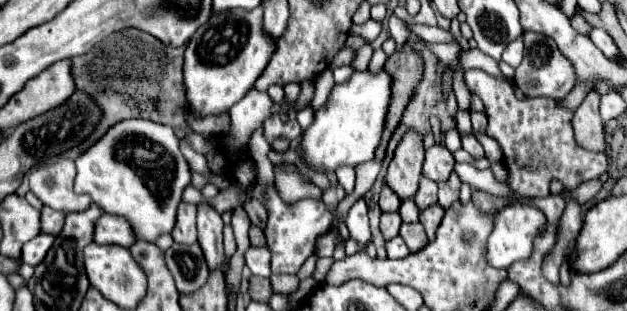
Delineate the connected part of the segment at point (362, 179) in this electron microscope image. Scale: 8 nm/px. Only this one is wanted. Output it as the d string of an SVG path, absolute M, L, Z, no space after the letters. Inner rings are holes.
M369 160L369 162L365 162L365 164L355 166L357 182L355 182L353 192L351 192L345 200L341 200L341 202L339 202L339 208L337 208L337 210L339 210L339 214L341 214L341 216L345 216L345 214L347 214L347 210L351 208L351 204L355 204L359 198L363 198L363 196L365 196L365 192L373 186L373 182L375 182L375 178L377 178L379 170L381 170L381 164L379 164L377 160Z

